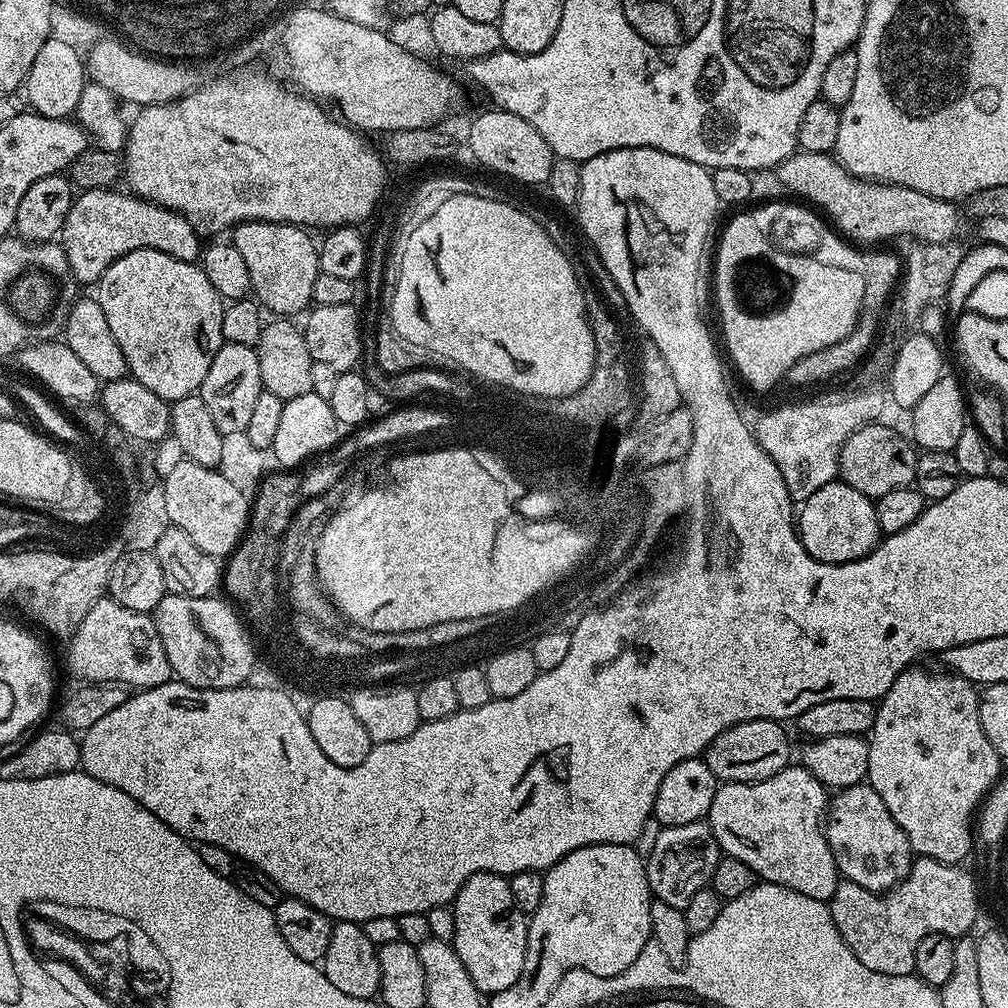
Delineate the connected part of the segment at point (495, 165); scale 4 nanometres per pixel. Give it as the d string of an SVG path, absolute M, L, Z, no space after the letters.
M491 110L484 112L468 128L468 148L472 156L480 164L489 168L489 173L495 174L498 170L513 172L517 178L523 180L538 180L547 185L550 170L554 163L554 153L550 146L546 146L546 138L530 126L518 114Z

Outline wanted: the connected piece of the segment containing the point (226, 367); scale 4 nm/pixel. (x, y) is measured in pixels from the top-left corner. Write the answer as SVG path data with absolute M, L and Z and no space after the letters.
M225 342L218 350L218 354L214 354L214 362L210 362L210 370L206 370L206 378L202 382L198 394L202 398L202 402L206 402L206 410L210 410L210 415L214 418L214 426L218 426L218 430L225 438L232 438L235 432L243 434L246 426L250 426L254 401L257 400L263 386L262 370L258 370L258 354L255 348Z

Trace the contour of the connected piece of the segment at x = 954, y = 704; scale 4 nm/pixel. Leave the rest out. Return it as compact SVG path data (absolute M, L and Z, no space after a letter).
M921 666L907 668L876 704L876 717L868 741L867 783L886 802L886 810L902 826L917 857L929 856L943 864L960 864L974 848L974 817L981 801L1002 775L1002 758L990 746L980 721L977 685L947 671L927 672Z

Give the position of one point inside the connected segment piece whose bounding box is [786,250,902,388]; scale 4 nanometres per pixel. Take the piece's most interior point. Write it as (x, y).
(813, 368)

